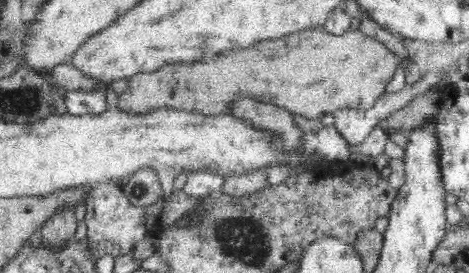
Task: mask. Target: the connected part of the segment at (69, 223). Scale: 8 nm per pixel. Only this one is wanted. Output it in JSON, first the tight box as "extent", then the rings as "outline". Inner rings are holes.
{"extent":[41,206,77,248],"outline":[[[72,206],[55,209],[41,226],[42,240],[49,248],[57,248],[62,241],[75,236],[77,218]]]}

